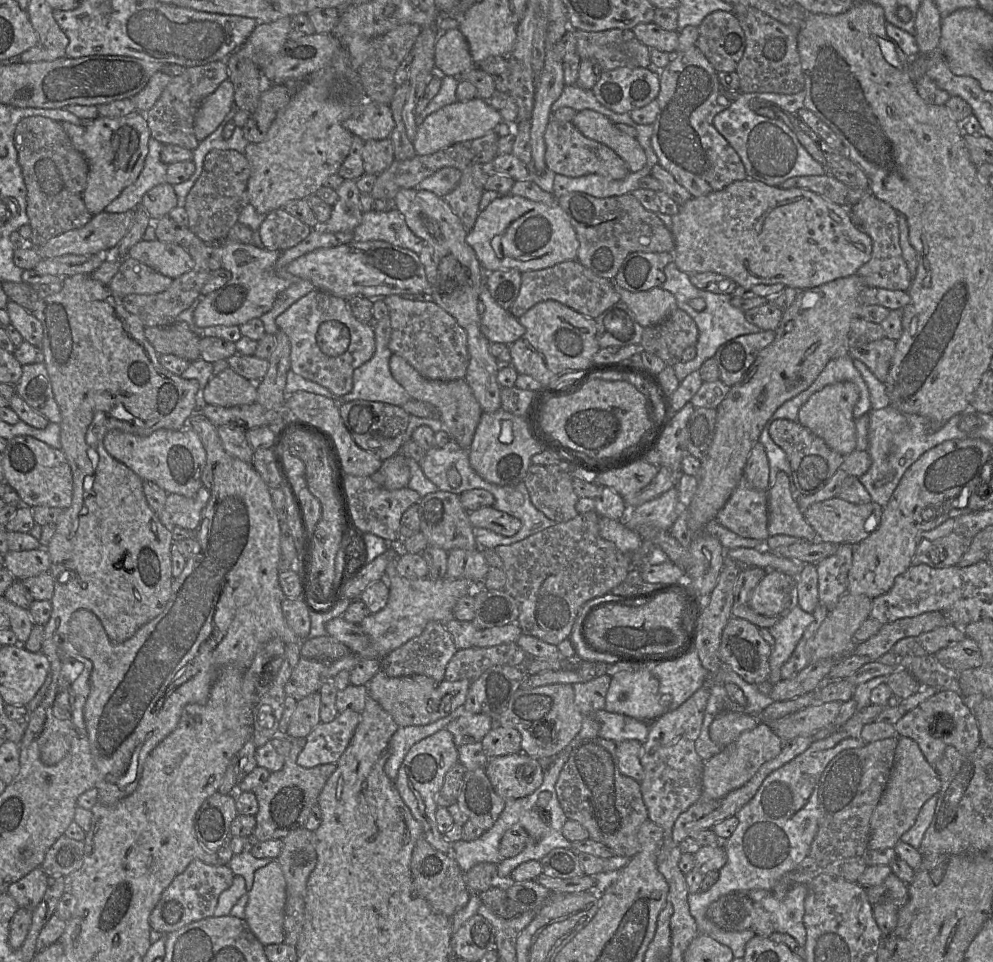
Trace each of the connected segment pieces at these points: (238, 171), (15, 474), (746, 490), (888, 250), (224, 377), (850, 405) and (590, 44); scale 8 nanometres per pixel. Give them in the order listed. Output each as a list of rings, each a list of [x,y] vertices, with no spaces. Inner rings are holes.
[[[211,150],[204,159],[203,170],[186,197],[184,209],[189,218],[188,228],[206,244],[220,244],[226,240],[229,230],[238,223],[243,208],[249,204],[247,182],[250,164],[244,154],[236,150]]]
[[[16,436],[8,440],[2,455],[4,482],[15,489],[22,503],[29,507],[70,507],[72,473],[61,449],[55,449],[31,436]]]
[[[743,474],[715,520],[739,536],[765,541],[769,536],[767,492],[750,486]]]
[[[867,192],[857,204],[850,208],[850,214],[854,223],[873,241],[870,260],[856,273],[861,277],[865,286],[908,291],[913,278],[902,255],[897,211],[888,203]]]
[[[229,367],[210,379],[200,401],[222,407],[253,404],[257,402],[257,385]]]
[[[849,381],[825,386],[812,394],[798,413],[798,422],[812,433],[822,438],[837,453],[847,456],[856,449],[856,427],[853,409],[859,399],[858,387]]]
[[[577,30],[575,36],[580,59],[596,62],[603,71],[622,67],[649,68],[652,64],[650,48],[640,42],[632,30]]]

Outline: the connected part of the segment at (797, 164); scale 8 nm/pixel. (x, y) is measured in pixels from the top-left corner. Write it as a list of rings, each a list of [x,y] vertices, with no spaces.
[[[805,88],[796,94],[739,92],[737,99],[731,102],[729,108],[714,117],[713,124],[715,128],[741,158],[748,179],[779,187],[781,183],[792,177],[827,174],[827,168],[822,166],[807,152],[796,135],[783,121],[758,115],[749,106],[751,100],[762,99],[780,106],[791,114],[797,115],[797,112],[804,108],[805,96]]]

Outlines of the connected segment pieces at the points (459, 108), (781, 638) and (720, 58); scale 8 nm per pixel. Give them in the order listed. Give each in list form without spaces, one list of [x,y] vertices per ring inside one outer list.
[[[476,97],[469,101],[456,101],[428,115],[418,125],[412,141],[417,155],[433,154],[453,144],[485,136],[503,121],[499,111],[489,101]]]
[[[794,603],[778,622],[768,628],[774,644],[771,646],[769,656],[770,674],[768,680],[757,685],[758,690],[769,695],[772,686],[781,680],[781,668],[789,659],[795,647],[800,641],[805,629],[813,621],[813,615],[801,609]]]
[[[722,10],[707,15],[698,26],[696,46],[717,72],[734,72],[743,57],[746,38],[738,17]]]

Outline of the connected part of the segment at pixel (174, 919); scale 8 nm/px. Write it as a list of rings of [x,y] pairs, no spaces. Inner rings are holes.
[[[198,859],[193,860],[163,891],[149,916],[151,929],[166,935],[192,922],[214,916],[218,898],[232,885],[234,876],[227,864],[210,865]]]

